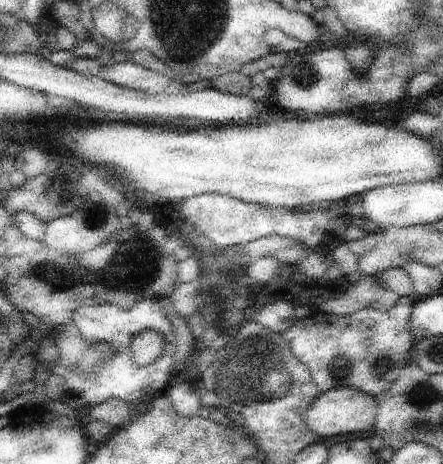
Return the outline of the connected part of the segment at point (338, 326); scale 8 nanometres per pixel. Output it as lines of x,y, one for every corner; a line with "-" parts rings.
402,296
397,306
390,311
378,311
365,307
350,316
336,314
328,316
318,312
318,314
312,314
310,318
296,320
296,324
290,326
286,332
282,333
282,336
286,343
290,344
292,353
298,361
310,370
320,392
329,392
335,387
352,387
378,397
394,384
402,368
411,362
415,339
410,330
410,318
414,312
415,299
412,296

